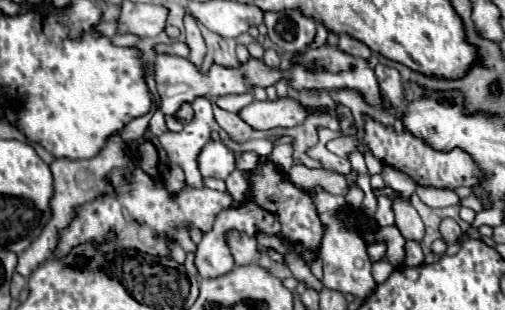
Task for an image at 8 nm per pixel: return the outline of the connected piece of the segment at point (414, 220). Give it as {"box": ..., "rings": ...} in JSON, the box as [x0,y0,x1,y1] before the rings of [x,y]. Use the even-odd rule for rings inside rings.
{"box":[392,201,424,243],"rings":[[[394,201],[392,207],[394,207],[394,215],[396,215],[396,225],[398,225],[400,233],[404,235],[404,239],[420,243],[424,237],[424,223],[422,223],[420,215],[416,213],[416,209],[404,201]]]}

